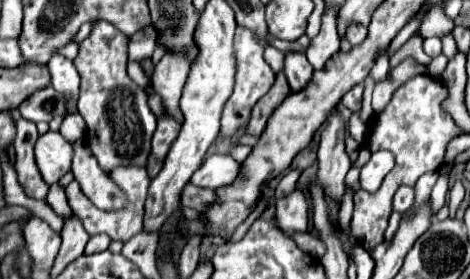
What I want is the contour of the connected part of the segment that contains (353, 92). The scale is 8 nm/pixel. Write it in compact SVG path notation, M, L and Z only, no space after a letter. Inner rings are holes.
M357 84L341 98L341 104L345 108L353 110L353 112L359 112L361 110L361 100L363 100L363 84Z

